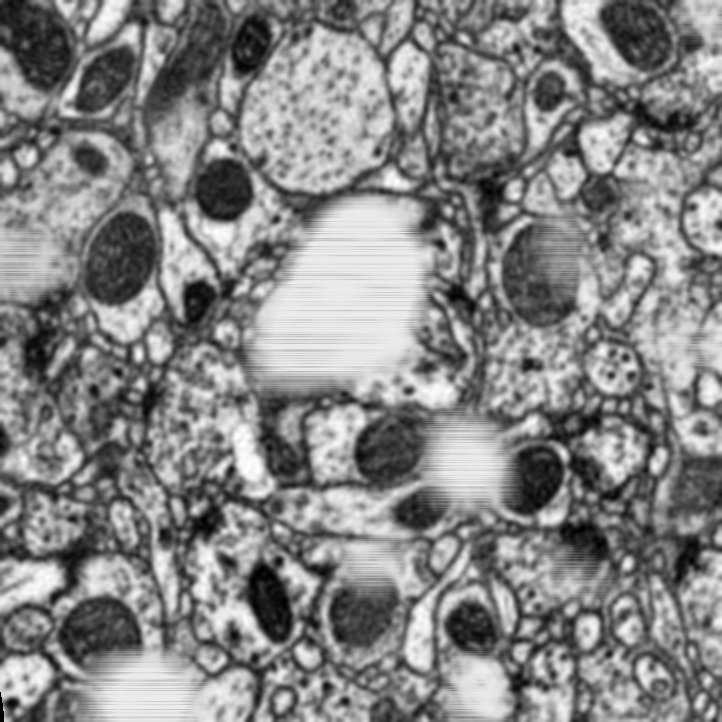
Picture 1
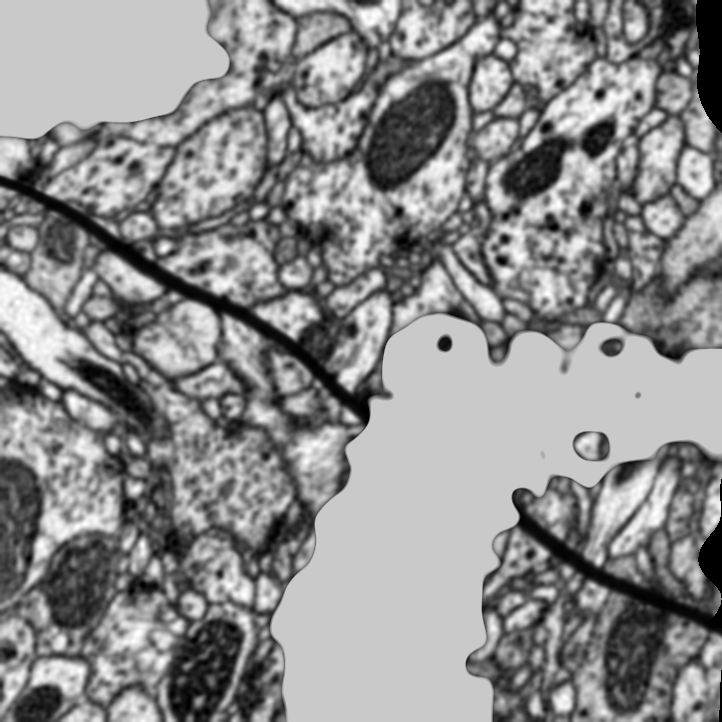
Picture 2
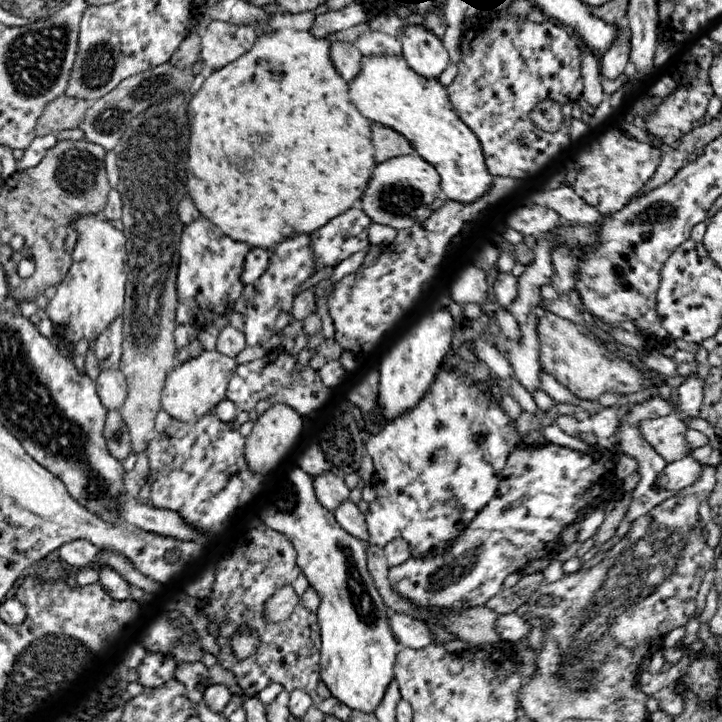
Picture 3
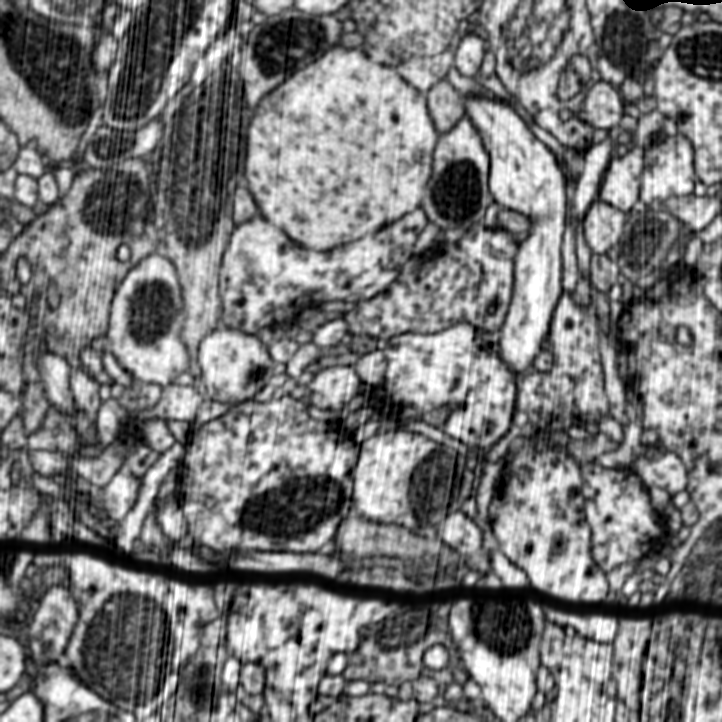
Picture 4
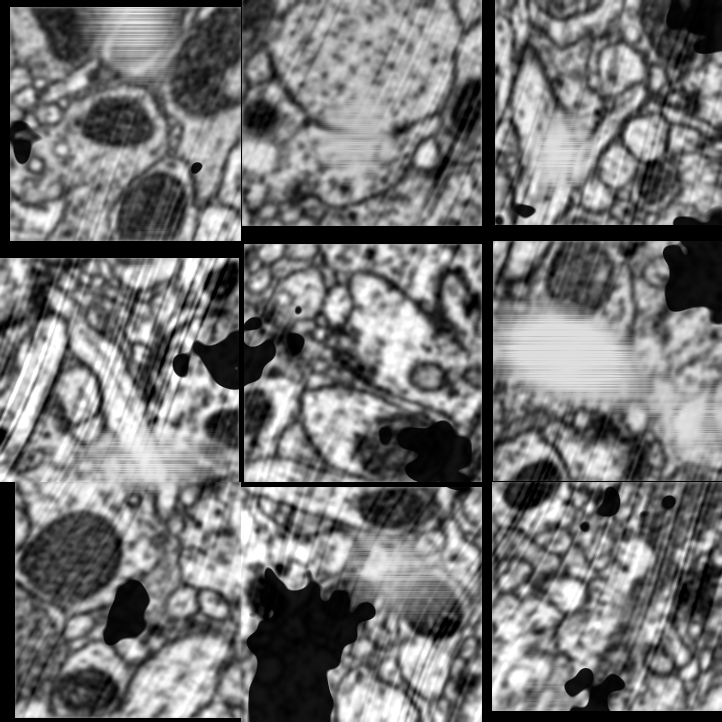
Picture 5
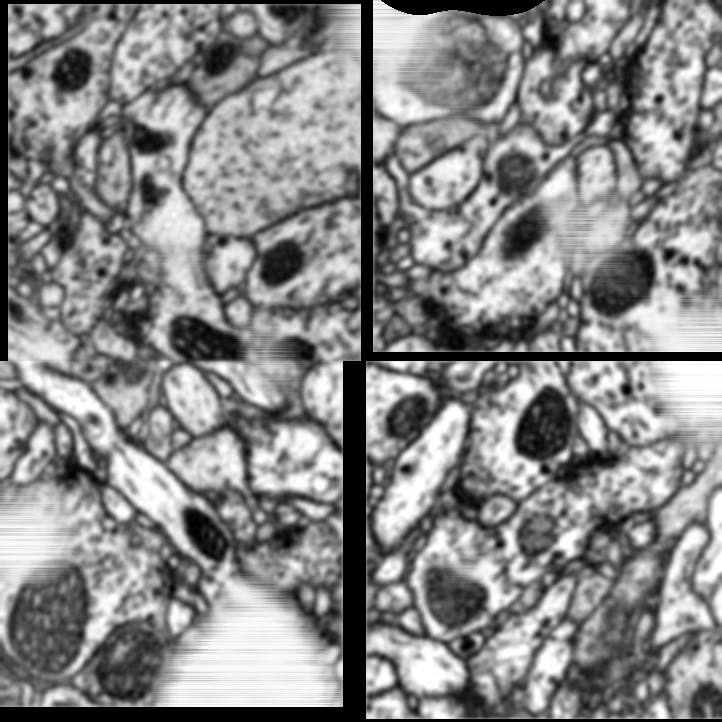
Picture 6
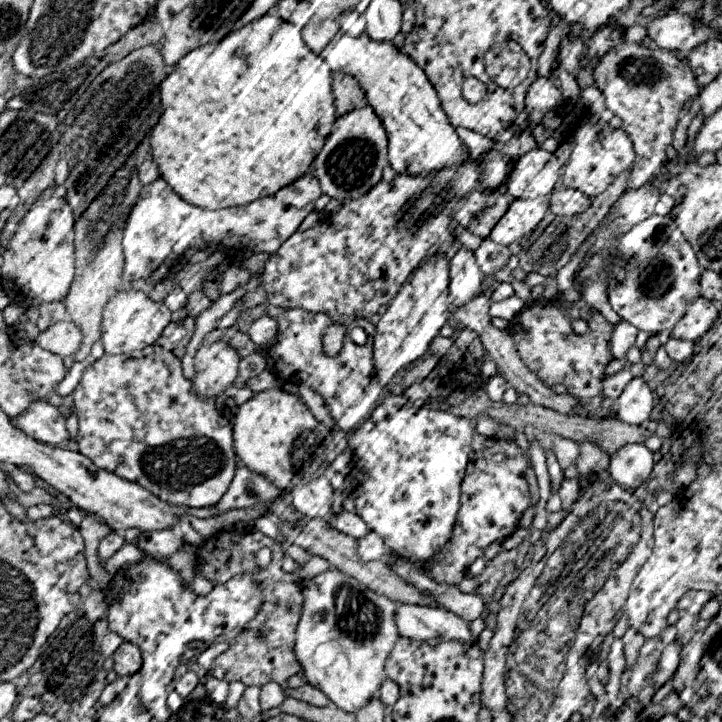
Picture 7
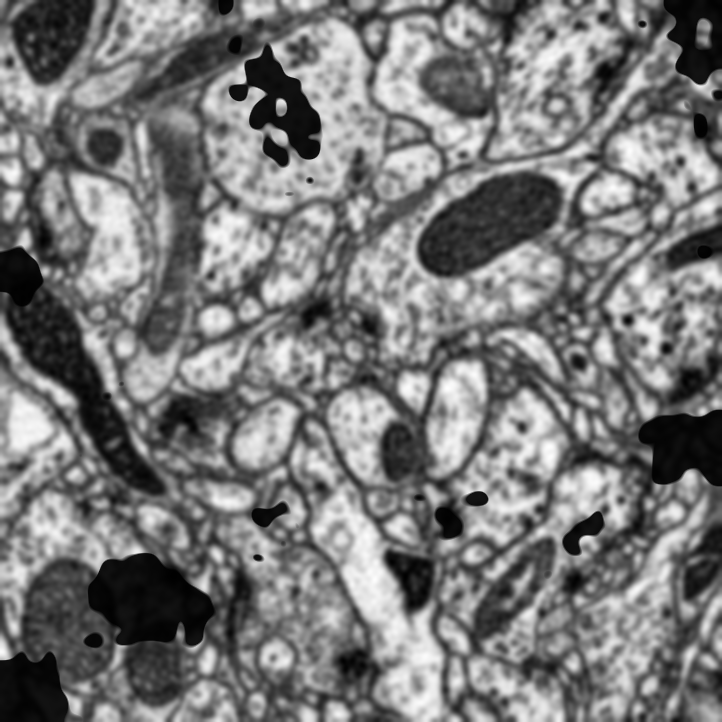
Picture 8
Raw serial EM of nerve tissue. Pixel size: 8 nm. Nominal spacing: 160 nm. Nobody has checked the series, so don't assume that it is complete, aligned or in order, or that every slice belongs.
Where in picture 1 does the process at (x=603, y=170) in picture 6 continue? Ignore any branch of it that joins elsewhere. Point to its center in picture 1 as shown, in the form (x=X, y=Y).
(x=599, y=142)

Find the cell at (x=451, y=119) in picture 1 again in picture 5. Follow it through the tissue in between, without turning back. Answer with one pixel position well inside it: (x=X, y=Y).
(x=566, y=72)

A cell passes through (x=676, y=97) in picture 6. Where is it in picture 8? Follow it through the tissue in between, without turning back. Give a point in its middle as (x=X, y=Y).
(x=670, y=154)

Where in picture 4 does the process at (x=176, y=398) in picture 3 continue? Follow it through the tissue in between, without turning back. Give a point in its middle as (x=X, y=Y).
(x=234, y=367)

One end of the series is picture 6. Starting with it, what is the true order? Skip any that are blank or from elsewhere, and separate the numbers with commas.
6, 2, 8, 3, 7, 4, 5, 1

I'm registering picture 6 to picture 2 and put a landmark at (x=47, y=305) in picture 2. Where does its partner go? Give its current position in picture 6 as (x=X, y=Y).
(x=118, y=406)

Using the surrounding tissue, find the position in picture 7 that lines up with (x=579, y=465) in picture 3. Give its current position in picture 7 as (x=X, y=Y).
(x=533, y=451)

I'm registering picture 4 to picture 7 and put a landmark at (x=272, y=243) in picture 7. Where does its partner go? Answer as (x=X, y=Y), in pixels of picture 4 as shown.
(x=382, y=278)

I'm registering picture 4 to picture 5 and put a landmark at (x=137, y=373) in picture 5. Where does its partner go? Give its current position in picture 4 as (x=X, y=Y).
(x=163, y=470)

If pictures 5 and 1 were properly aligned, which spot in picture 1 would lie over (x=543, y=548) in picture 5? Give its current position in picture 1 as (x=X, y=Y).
(x=552, y=555)

